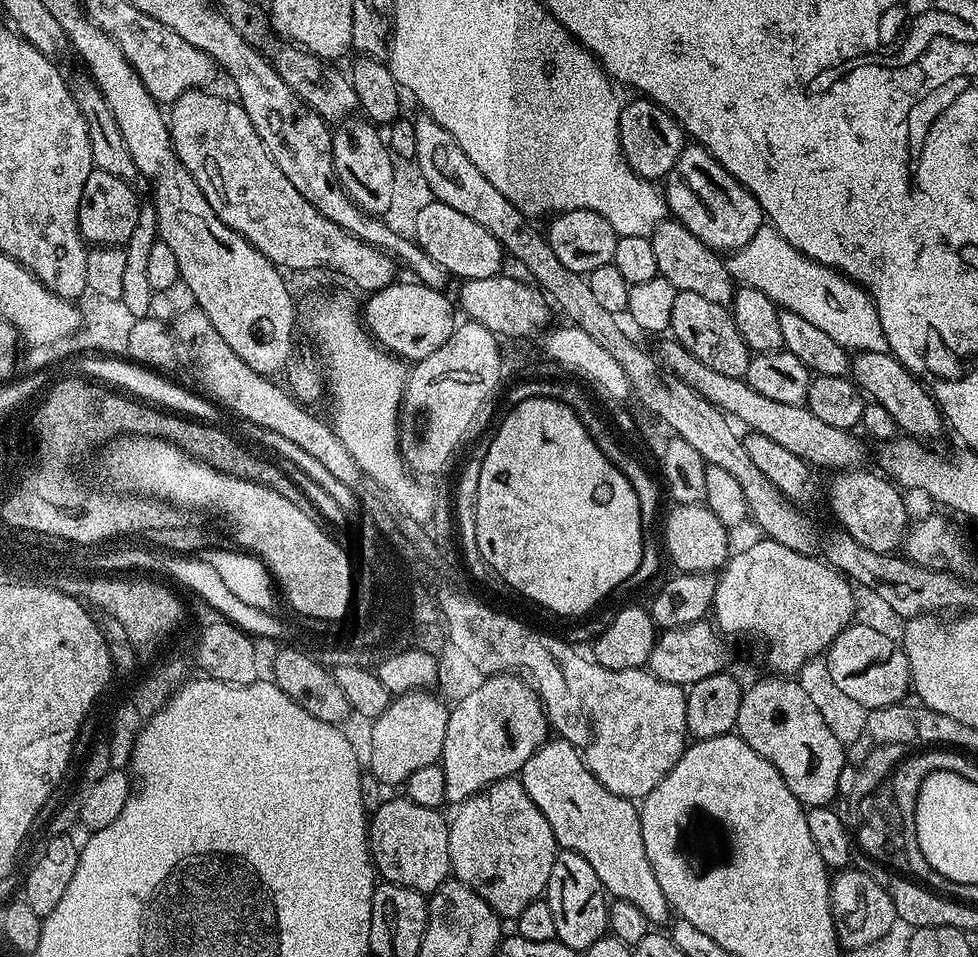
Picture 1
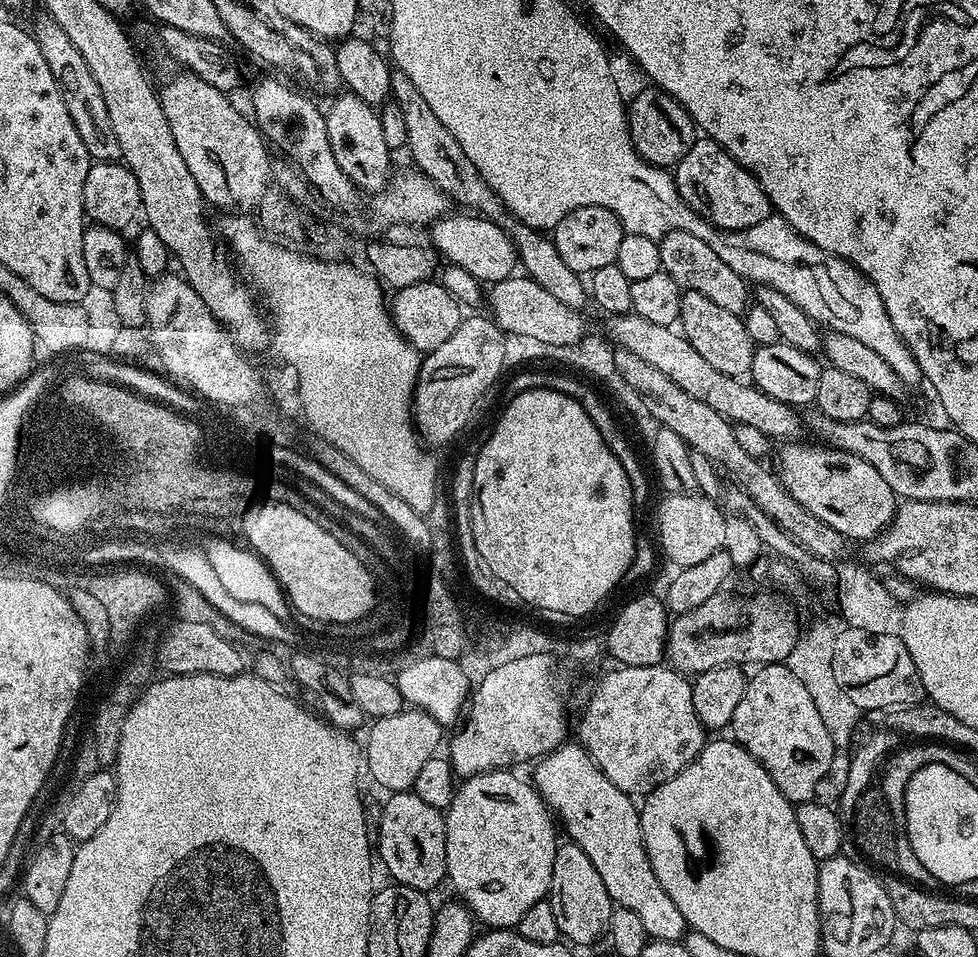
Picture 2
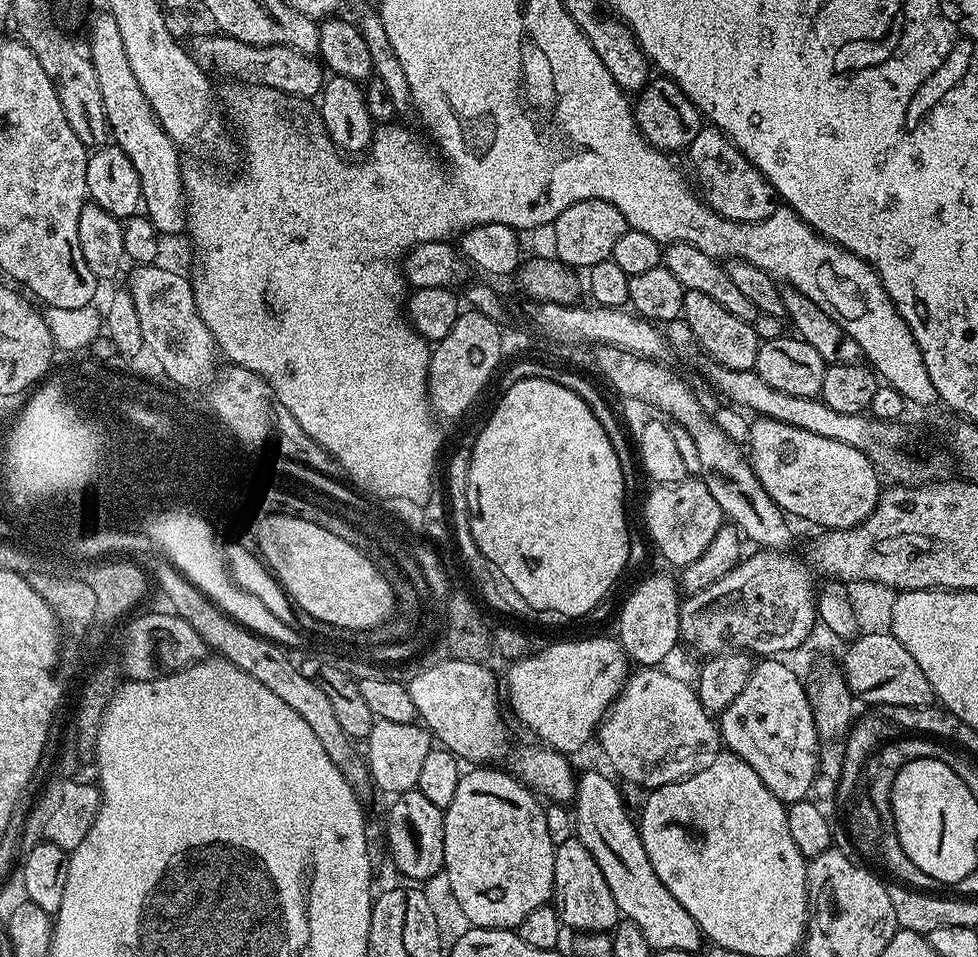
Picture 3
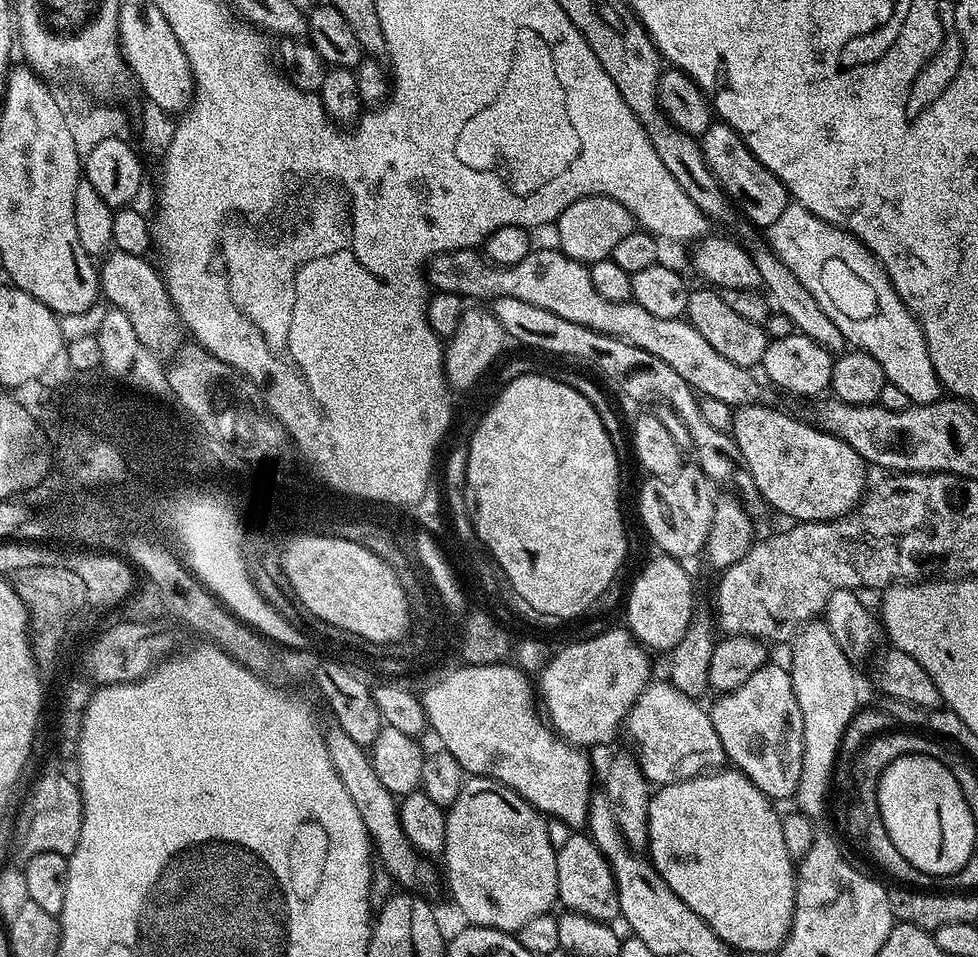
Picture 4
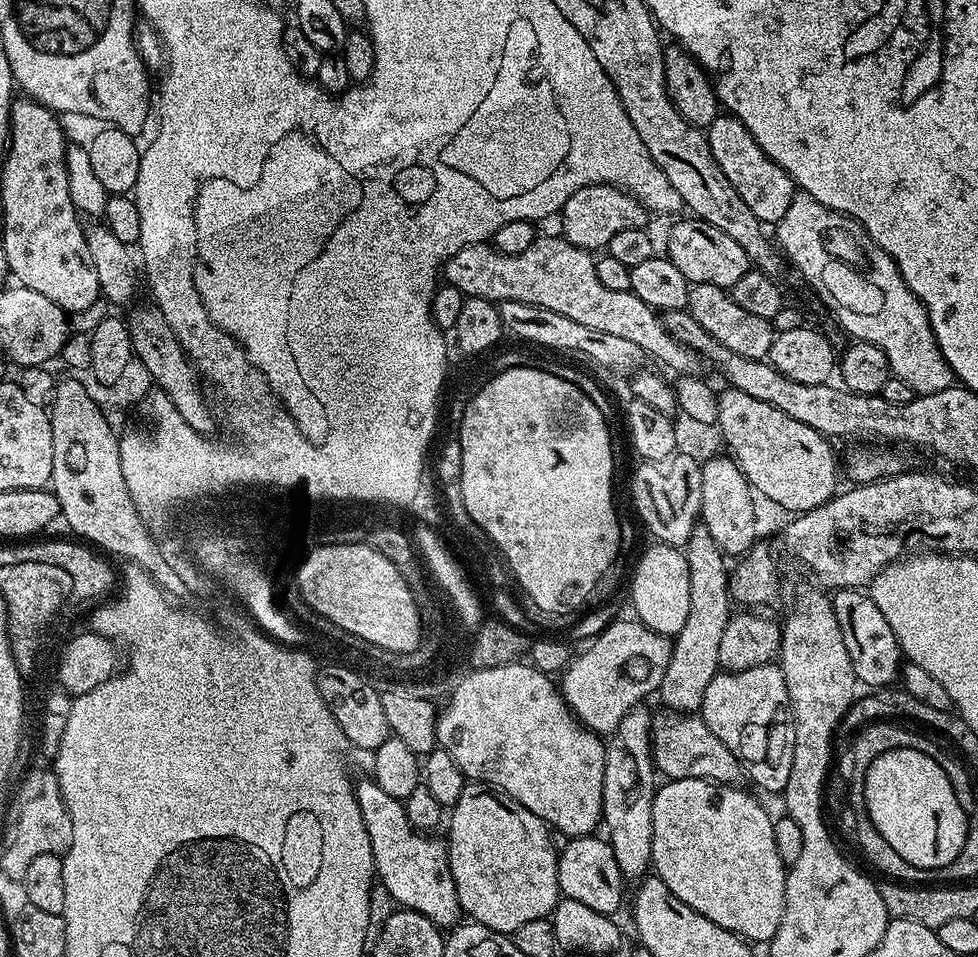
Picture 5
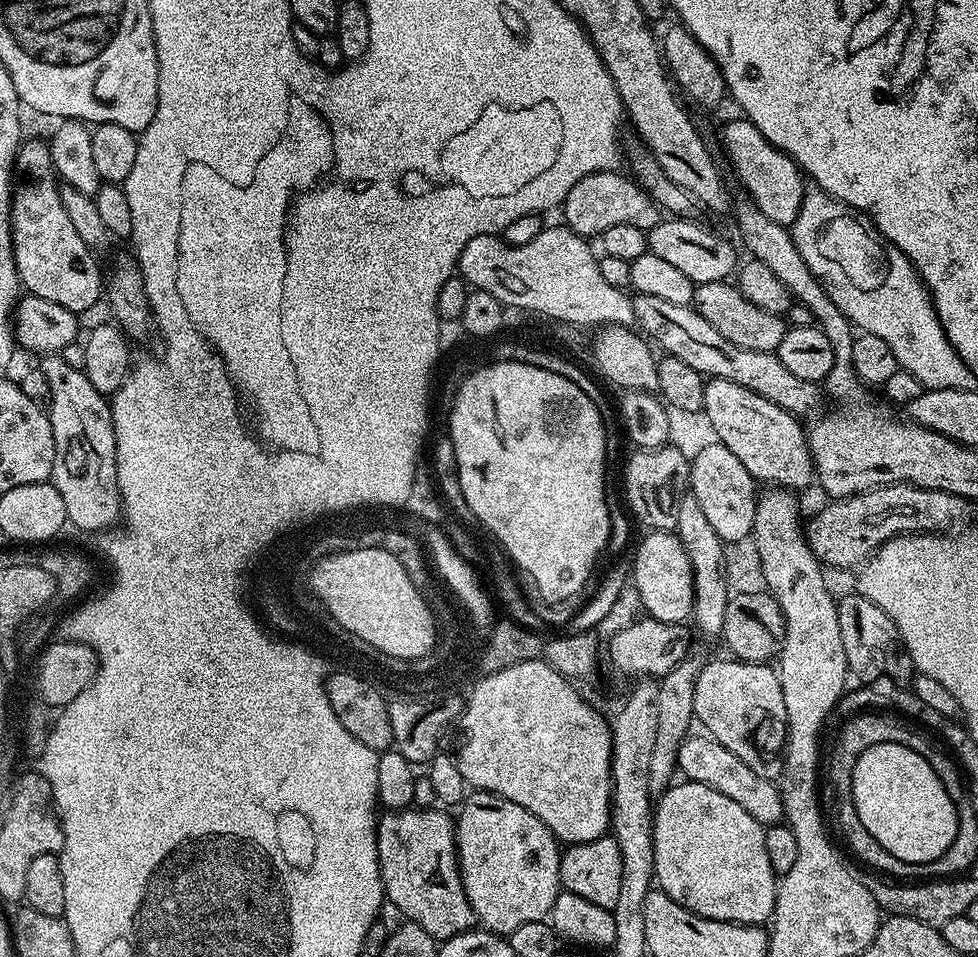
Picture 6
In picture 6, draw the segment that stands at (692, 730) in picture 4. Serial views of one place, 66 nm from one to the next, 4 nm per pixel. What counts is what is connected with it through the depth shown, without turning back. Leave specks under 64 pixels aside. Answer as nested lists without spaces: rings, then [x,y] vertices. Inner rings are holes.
[[[708,734],[701,735],[689,735],[680,743],[676,759],[679,775],[685,781],[705,784],[718,790],[718,794],[726,794],[726,798],[734,798],[734,802],[741,804],[746,812],[762,825],[781,823],[784,820],[784,807],[779,787],[773,781],[754,774],[754,770],[750,770],[750,766],[746,766],[742,758],[730,754],[730,750],[726,750],[726,746],[722,746],[721,742],[713,740]]]

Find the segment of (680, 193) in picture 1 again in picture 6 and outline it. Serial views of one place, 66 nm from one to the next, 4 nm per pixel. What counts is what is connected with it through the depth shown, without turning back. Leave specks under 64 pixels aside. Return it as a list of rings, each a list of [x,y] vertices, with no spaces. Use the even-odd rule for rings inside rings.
[[[746,118],[728,120],[722,128],[722,144],[742,187],[748,191],[747,199],[756,204],[771,222],[791,226],[804,201],[806,177],[799,166],[782,150],[778,150],[760,130]]]

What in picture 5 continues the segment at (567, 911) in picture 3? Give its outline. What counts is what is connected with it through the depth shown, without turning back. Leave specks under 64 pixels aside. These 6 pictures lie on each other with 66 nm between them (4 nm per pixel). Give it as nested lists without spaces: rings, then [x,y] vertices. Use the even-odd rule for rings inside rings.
[[[595,835],[571,837],[565,843],[567,845],[561,847],[556,864],[559,888],[565,899],[585,903],[590,910],[612,916],[622,904],[624,879],[617,859],[614,858],[613,848],[607,839],[598,837]]]

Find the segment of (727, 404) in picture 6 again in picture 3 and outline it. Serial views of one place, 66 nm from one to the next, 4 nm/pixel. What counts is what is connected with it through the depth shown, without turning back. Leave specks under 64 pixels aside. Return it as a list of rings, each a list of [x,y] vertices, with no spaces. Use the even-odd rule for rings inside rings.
[[[762,416],[749,423],[746,452],[756,480],[762,482],[772,501],[789,517],[809,520],[810,523],[817,524],[817,529],[853,528],[855,524],[861,524],[880,501],[880,473],[870,462],[870,458],[862,454],[862,450],[854,450],[854,446],[846,446],[846,442],[834,442],[834,438],[822,438],[822,434],[810,434],[810,430],[798,430],[798,426]]]

